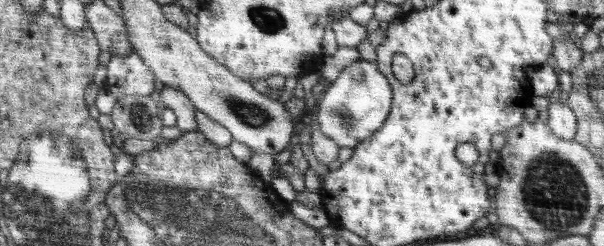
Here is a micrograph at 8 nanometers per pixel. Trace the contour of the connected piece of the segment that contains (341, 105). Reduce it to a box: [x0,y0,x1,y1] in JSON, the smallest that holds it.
[314,58,392,148]

